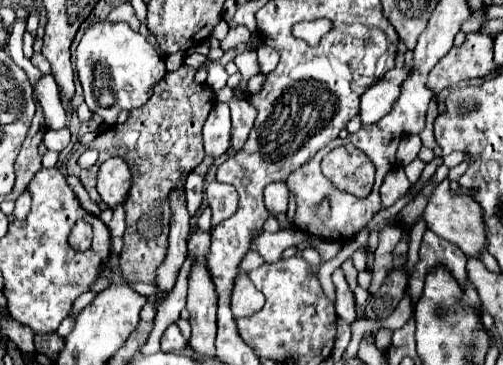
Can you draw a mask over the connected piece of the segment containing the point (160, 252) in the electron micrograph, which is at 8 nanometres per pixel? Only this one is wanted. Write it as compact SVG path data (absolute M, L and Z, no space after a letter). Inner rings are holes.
M181 65L177 71L167 73L165 79L157 83L155 93L145 103L145 107L131 111L125 123L109 127L107 131L97 135L97 139L93 139L89 145L81 145L67 161L67 173L83 181L85 189L89 191L95 203L101 201L95 189L95 177L97 177L99 165L113 155L121 155L127 161L133 173L133 185L125 207L127 231L123 235L123 251L119 255L119 267L123 269L123 275L127 281L143 281L151 285L157 283L157 267L165 261L167 247L169 247L167 239L169 239L171 213L169 213L167 195L173 187L179 185L181 169L189 173L205 157L201 131L215 99L209 85L197 85L193 77L195 77L195 69L187 65ZM89 147L99 151L99 159L91 169L85 171L85 169L79 169L77 157Z

